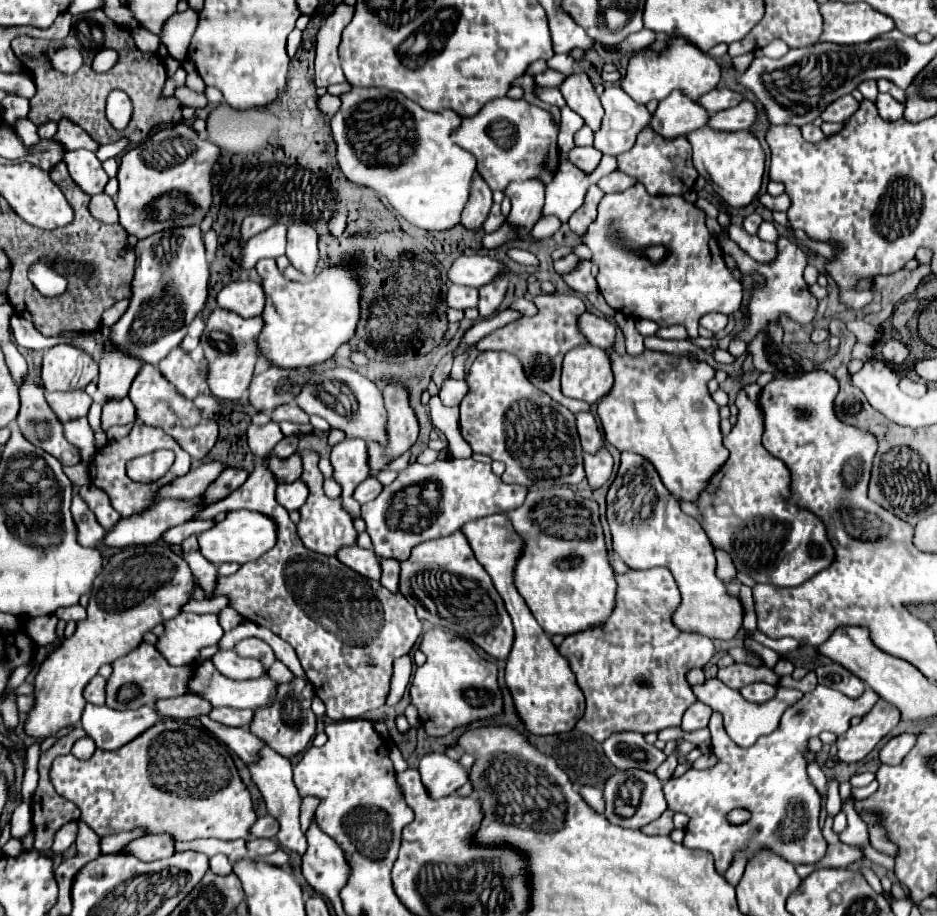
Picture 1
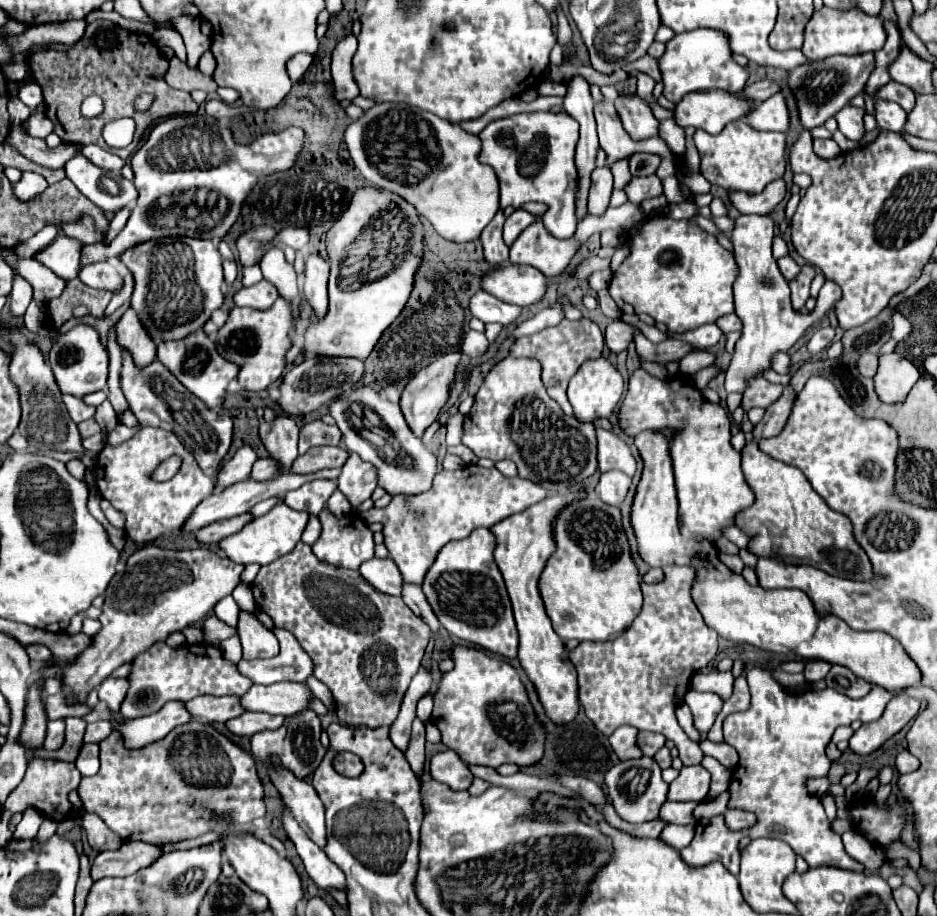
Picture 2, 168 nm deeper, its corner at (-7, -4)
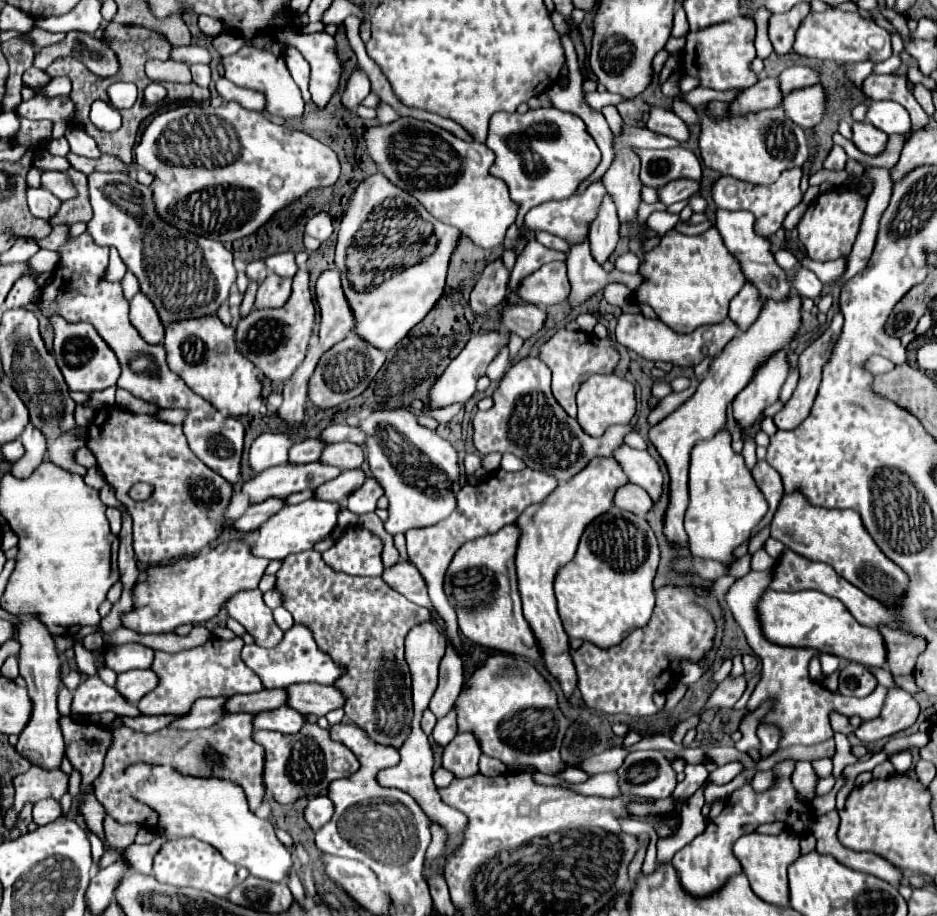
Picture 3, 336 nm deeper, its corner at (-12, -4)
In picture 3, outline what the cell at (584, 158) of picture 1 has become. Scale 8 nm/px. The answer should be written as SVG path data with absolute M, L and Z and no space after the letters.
M606 195L602 205L600 205L600 213L598 219L592 223L590 227L590 251L592 257L596 259L596 263L606 263L610 259L610 255L616 249L618 243L618 217L616 217L616 209L612 199Z

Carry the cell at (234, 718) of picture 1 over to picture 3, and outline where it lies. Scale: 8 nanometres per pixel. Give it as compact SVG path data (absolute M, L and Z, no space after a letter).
M278 707L274 711L262 711L254 719L254 729L272 729L284 735L298 733L302 729L304 717L292 707Z

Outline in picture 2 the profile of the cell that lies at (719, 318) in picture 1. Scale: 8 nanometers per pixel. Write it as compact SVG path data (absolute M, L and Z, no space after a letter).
M731 313L731 315L719 317L719 319L717 319L717 327L719 327L723 333L739 331L739 329L741 329L741 319L739 319L735 313Z

